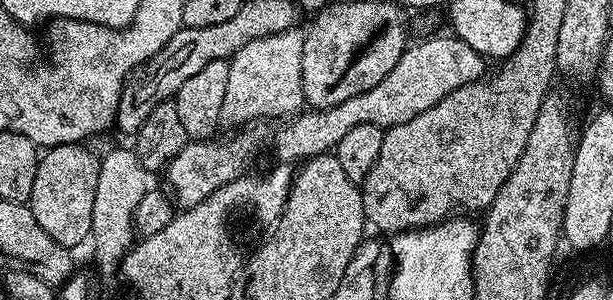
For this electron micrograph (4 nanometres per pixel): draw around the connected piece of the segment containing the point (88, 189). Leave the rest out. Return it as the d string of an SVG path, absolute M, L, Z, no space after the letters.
M73 144L45 149L40 156L38 172L34 172L34 192L30 199L34 220L42 224L46 236L67 248L87 243L92 232L100 158L92 155L86 147L84 144Z

